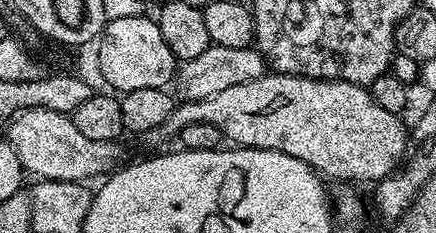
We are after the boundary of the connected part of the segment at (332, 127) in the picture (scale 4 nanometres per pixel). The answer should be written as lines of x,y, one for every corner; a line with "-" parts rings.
273,72
265,73
262,78
255,78
254,81
243,82
242,85
222,89
212,97
185,100
177,104
170,117
158,129
148,131
146,139
147,142
156,143
170,136
177,136
187,125
210,124
218,129
227,142
230,140
235,146
286,153
310,164
314,171
325,178
332,177
340,183
377,183
401,166
407,156
410,137
407,126
404,127
402,122
401,116
387,112
374,101
369,88
352,82

